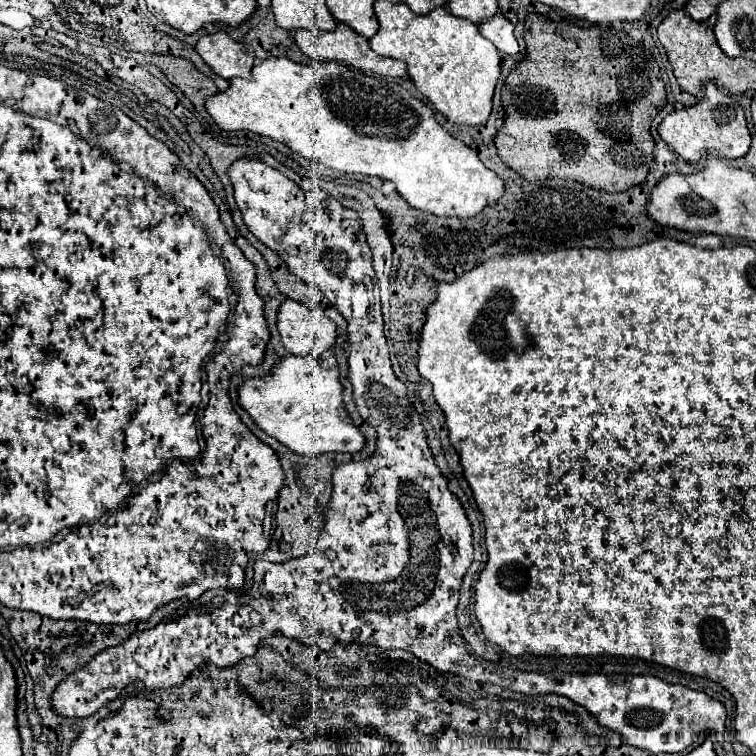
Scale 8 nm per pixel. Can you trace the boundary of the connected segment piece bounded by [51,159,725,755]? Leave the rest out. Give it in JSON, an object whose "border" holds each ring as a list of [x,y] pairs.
{"border":[[[239,159],[231,165],[229,169],[229,177],[231,177],[231,183],[235,187],[235,201],[239,205],[239,211],[243,215],[243,221],[245,225],[249,227],[249,231],[261,241],[265,243],[271,251],[275,251],[285,263],[287,267],[291,269],[291,273],[295,273],[297,277],[301,277],[303,281],[307,281],[309,285],[315,285],[319,287],[325,297],[329,299],[329,303],[347,319],[347,335],[349,335],[349,379],[353,383],[353,397],[355,397],[355,403],[357,403],[357,409],[361,413],[361,417],[377,429],[379,433],[379,439],[377,439],[377,451],[373,453],[373,457],[365,459],[365,461],[349,461],[349,463],[341,463],[335,473],[333,473],[333,499],[331,499],[331,505],[325,513],[327,521],[325,521],[325,527],[323,527],[323,533],[321,537],[317,539],[317,545],[311,553],[307,553],[307,557],[301,557],[301,559],[295,559],[295,561],[287,561],[283,565],[275,565],[275,563],[267,563],[267,561],[255,561],[255,575],[253,575],[253,587],[247,591],[247,595],[241,595],[237,599],[237,603],[233,605],[233,593],[225,593],[225,599],[223,595],[217,595],[213,597],[209,603],[205,605],[193,605],[185,611],[179,611],[175,613],[173,617],[167,617],[163,619],[159,625],[155,625],[153,629],[147,629],[147,631],[137,631],[133,633],[127,641],[111,647],[111,649],[105,649],[101,651],[99,655],[95,655],[85,667],[73,671],[71,675],[67,675],[51,693],[51,709],[61,715],[61,717],[89,717],[93,715],[99,707],[103,707],[105,703],[113,701],[115,697],[119,697],[119,693],[131,685],[133,681],[143,681],[147,689],[167,689],[167,687],[175,687],[175,685],[181,685],[183,679],[189,677],[189,673],[199,667],[201,663],[209,661],[209,663],[215,663],[217,667],[229,667],[229,665],[235,665],[237,661],[241,661],[243,657],[249,657],[249,655],[255,655],[257,651],[257,645],[275,635],[275,633],[283,633],[285,637],[289,639],[297,639],[301,643],[307,643],[307,645],[315,645],[323,651],[329,651],[335,643],[361,643],[361,645],[377,645],[379,649],[405,649],[405,651],[411,651],[417,659],[421,661],[427,661],[429,665],[433,665],[435,669],[439,671],[445,671],[445,673],[455,673],[459,677],[465,677],[465,679],[471,679],[471,681],[479,681],[479,683],[493,683],[493,685],[499,685],[499,687],[505,687],[505,689],[511,689],[511,691],[519,691],[519,693],[527,693],[527,695],[541,695],[541,693],[557,693],[557,695],[563,695],[567,699],[571,699],[573,703],[585,707],[601,727],[607,727],[607,729],[613,729],[615,733],[619,733],[623,737],[623,743],[627,745],[633,745],[633,747],[639,747],[643,751],[649,751],[653,755],[657,753],[681,753],[685,751],[689,745],[701,741],[704,738],[701,734],[705,731],[715,731],[716,742],[722,742],[723,731],[725,731],[725,707],[711,699],[709,695],[701,693],[701,691],[693,691],[689,687],[683,687],[683,685],[673,685],[673,683],[667,683],[659,677],[651,677],[651,675],[623,675],[623,679],[619,679],[617,683],[611,681],[607,675],[599,675],[599,673],[563,673],[563,671],[553,671],[553,673],[533,673],[533,671],[517,671],[517,669],[509,669],[509,667],[501,667],[497,663],[491,663],[491,661],[485,661],[477,655],[473,655],[469,649],[467,649],[467,643],[457,627],[457,615],[455,615],[455,607],[457,607],[457,601],[459,601],[459,587],[461,587],[461,579],[465,575],[465,571],[469,569],[471,561],[473,561],[473,545],[471,545],[471,523],[465,515],[465,509],[461,505],[461,501],[447,489],[447,479],[445,475],[441,473],[441,469],[437,467],[433,455],[431,455],[431,449],[429,449],[429,443],[427,443],[427,433],[421,425],[421,419],[419,419],[419,413],[413,409],[413,405],[409,403],[407,399],[407,387],[395,377],[393,373],[392,363],[389,358],[389,349],[387,349],[387,341],[385,341],[385,335],[383,335],[383,315],[381,315],[381,297],[379,297],[379,285],[377,285],[377,277],[375,277],[375,271],[373,271],[373,261],[371,261],[371,249],[365,241],[365,233],[363,233],[363,227],[361,227],[361,219],[359,215],[353,211],[353,209],[347,209],[343,207],[335,197],[331,197],[329,193],[321,191],[321,189],[312,189],[310,191],[303,191],[299,185],[295,185],[291,179],[287,179],[285,175],[281,175],[279,171],[267,167],[265,163],[261,161],[255,161],[255,159]]]}

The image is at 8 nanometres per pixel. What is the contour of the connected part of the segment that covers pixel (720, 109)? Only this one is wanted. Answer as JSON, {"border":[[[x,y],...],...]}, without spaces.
{"border":[[[715,83],[707,85],[707,91],[697,105],[691,105],[667,115],[659,125],[659,135],[669,145],[669,149],[679,153],[689,163],[699,163],[701,153],[709,155],[713,151],[717,157],[739,159],[739,157],[745,157],[751,147],[751,133],[745,121],[743,107],[737,105],[727,93],[719,91]]]}

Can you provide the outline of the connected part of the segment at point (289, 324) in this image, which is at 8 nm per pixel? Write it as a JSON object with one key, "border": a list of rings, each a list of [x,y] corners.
{"border":[[[287,299],[277,319],[281,341],[291,355],[321,355],[337,341],[337,325],[323,309],[309,309],[299,301]]]}

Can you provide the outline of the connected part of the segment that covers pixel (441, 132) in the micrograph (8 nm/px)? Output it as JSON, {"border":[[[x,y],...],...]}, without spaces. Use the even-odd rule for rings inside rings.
{"border":[[[267,57],[265,61],[257,63],[255,69],[253,69],[253,75],[251,79],[231,79],[231,87],[225,91],[225,93],[217,93],[213,97],[207,99],[207,111],[211,113],[211,117],[215,119],[215,123],[223,129],[223,131],[251,131],[255,135],[265,135],[265,137],[271,137],[275,141],[281,141],[285,143],[287,147],[291,147],[295,153],[311,159],[311,161],[317,161],[317,163],[323,163],[325,167],[329,169],[337,169],[337,171],[343,171],[343,173],[361,173],[361,175],[373,175],[373,177],[379,177],[379,179],[387,179],[387,181],[393,181],[397,185],[397,191],[399,195],[415,209],[421,209],[421,211],[427,211],[427,213],[433,213],[437,217],[463,217],[463,219],[469,219],[469,217],[475,217],[479,215],[487,205],[495,205],[503,195],[505,195],[505,183],[501,177],[497,177],[491,169],[487,169],[483,165],[483,161],[477,157],[477,153],[473,149],[469,149],[463,141],[451,137],[435,119],[433,111],[419,99],[411,97],[401,85],[389,81],[389,79],[383,79],[383,77],[369,77],[369,75],[363,75],[363,73],[355,73],[355,69],[347,69],[345,65],[339,65],[339,63],[313,63],[313,65],[301,65],[301,63],[293,63],[291,59],[287,57]]]}

